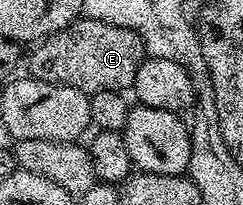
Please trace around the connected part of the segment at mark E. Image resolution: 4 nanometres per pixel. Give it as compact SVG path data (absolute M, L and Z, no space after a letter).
M79 16L62 31L52 33L35 46L28 57L27 76L42 83L74 87L86 94L128 91L135 86L138 67L144 64L144 41L137 33L114 23Z

